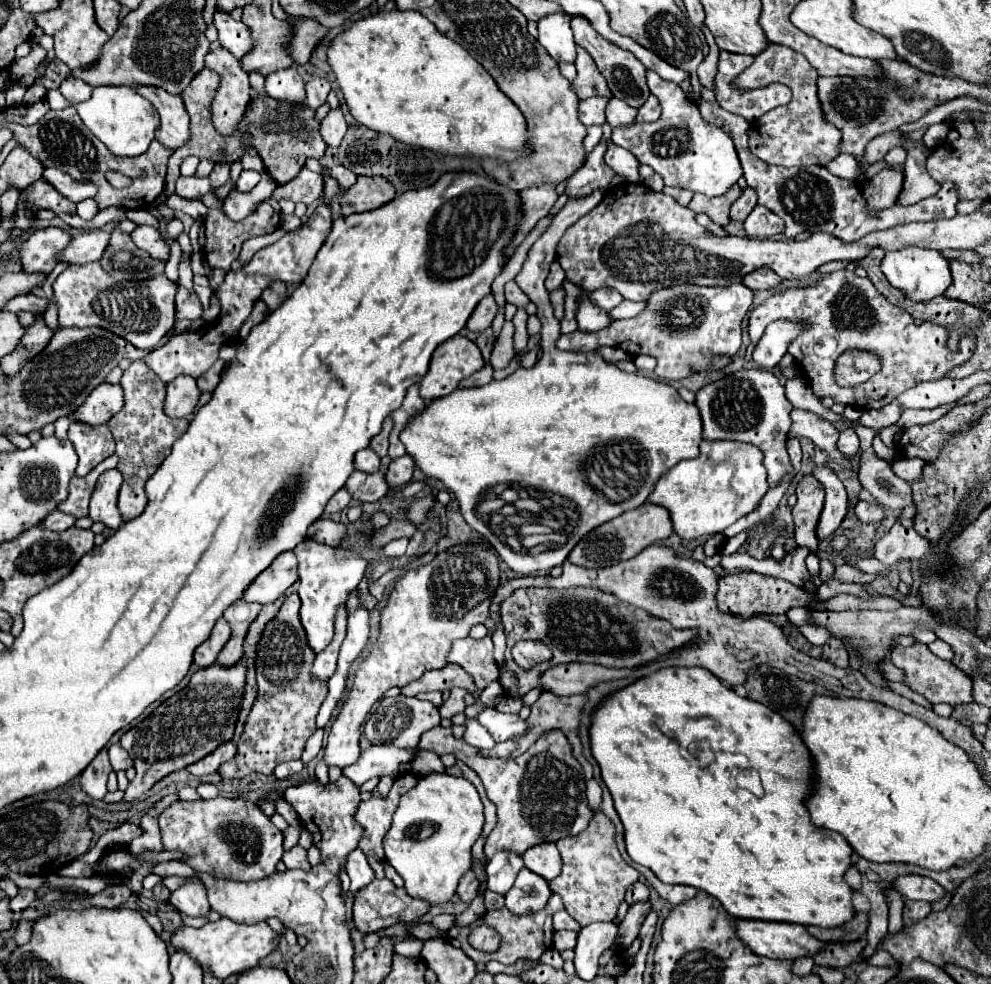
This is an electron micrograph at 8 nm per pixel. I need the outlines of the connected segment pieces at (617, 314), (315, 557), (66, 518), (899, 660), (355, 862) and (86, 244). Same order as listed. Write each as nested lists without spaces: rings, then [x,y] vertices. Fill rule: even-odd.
[[[622,300],[622,302],[620,302],[620,306],[616,306],[616,308],[612,308],[612,310],[608,312],[608,318],[610,318],[610,320],[632,318],[632,316],[636,316],[644,306],[646,306],[644,302],[630,302],[630,300]]]
[[[312,538],[300,542],[300,546],[294,548],[294,554],[298,558],[298,574],[300,574],[300,588],[298,588],[298,596],[302,600],[300,622],[306,630],[308,646],[312,646],[314,654],[320,654],[328,646],[328,642],[332,642],[336,610],[346,604],[350,592],[354,592],[360,580],[364,578],[366,560],[362,560],[350,548],[332,548]]]
[[[56,510],[56,512],[52,512],[50,518],[46,518],[42,522],[42,526],[48,526],[50,530],[66,530],[66,528],[74,526],[74,522],[76,522],[76,516],[70,516],[70,514]]]
[[[912,644],[908,648],[894,646],[890,660],[894,666],[904,670],[904,684],[910,690],[922,694],[932,704],[946,702],[950,706],[958,706],[958,704],[968,704],[974,700],[972,698],[972,680],[964,672],[960,672],[952,662],[934,656],[926,644]]]
[[[356,848],[354,852],[348,854],[348,860],[346,860],[346,872],[350,876],[350,890],[352,892],[358,892],[360,888],[364,888],[366,884],[370,884],[374,880],[374,872],[366,860],[366,856],[362,854],[360,848]]]
[[[86,230],[78,232],[70,238],[64,252],[56,256],[58,262],[66,264],[86,264],[86,262],[98,262],[102,258],[102,252],[106,250],[110,232],[104,230]]]

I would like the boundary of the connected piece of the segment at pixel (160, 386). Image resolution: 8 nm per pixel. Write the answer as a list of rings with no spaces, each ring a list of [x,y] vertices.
[[[136,360],[130,364],[128,370],[124,370],[120,378],[120,386],[124,390],[124,406],[108,422],[108,428],[116,442],[116,456],[120,458],[118,470],[124,476],[118,508],[122,512],[122,520],[128,522],[146,508],[148,498],[144,492],[144,484],[154,474],[154,470],[164,462],[164,458],[170,454],[172,444],[186,432],[188,422],[168,418],[164,414],[166,384],[160,380],[156,372],[152,372],[152,368],[144,360]]]

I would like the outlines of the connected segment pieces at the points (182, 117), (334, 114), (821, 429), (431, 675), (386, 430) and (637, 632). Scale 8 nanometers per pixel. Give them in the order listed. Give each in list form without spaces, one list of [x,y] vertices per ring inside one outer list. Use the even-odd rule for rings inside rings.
[[[136,86],[134,90],[150,100],[160,114],[160,128],[156,132],[156,140],[168,150],[178,150],[180,146],[186,146],[186,142],[190,140],[190,130],[188,112],[182,104],[182,98],[152,86]]]
[[[340,108],[330,110],[330,112],[326,114],[326,118],[322,120],[322,126],[320,126],[320,134],[322,134],[324,142],[326,142],[328,146],[332,146],[332,148],[340,146],[346,130],[348,130],[348,124],[346,124],[344,114],[342,114]]]
[[[792,408],[790,418],[792,418],[792,425],[788,437],[800,438],[800,436],[804,436],[804,438],[810,438],[818,448],[828,452],[834,462],[844,466],[844,462],[842,462],[844,454],[836,448],[838,432],[830,422],[826,422],[824,418],[812,414],[808,410],[800,410],[800,408]]]
[[[448,664],[440,670],[430,670],[416,682],[408,682],[406,686],[400,688],[400,694],[404,696],[416,696],[418,692],[430,692],[430,690],[450,690],[450,688],[466,688],[468,692],[474,692],[474,682],[472,678],[456,664]]]
[[[386,418],[384,420],[384,426],[382,426],[382,432],[370,442],[370,448],[378,454],[378,456],[386,456],[388,452],[388,436],[390,436],[390,430],[392,430],[392,418]]]
[[[520,588],[502,602],[500,618],[508,638],[504,664],[508,670],[514,668],[510,672],[514,672],[518,678],[520,698],[532,688],[542,688],[540,674],[544,674],[552,666],[570,662],[592,662],[612,668],[632,668],[650,662],[674,648],[680,648],[696,636],[696,630],[678,630],[670,622],[654,618],[646,610],[628,606],[612,594],[596,588]],[[520,640],[540,640],[542,644],[546,644],[554,654],[552,662],[540,666],[532,674],[518,670],[518,666],[510,658],[510,650]],[[588,654],[594,654],[594,658],[588,658]]]

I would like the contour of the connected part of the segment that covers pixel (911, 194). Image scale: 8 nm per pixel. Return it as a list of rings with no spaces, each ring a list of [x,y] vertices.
[[[910,148],[906,162],[904,162],[904,184],[902,192],[898,196],[900,206],[912,206],[924,198],[930,198],[932,194],[938,192],[940,184],[932,180],[926,172],[926,148]]]

